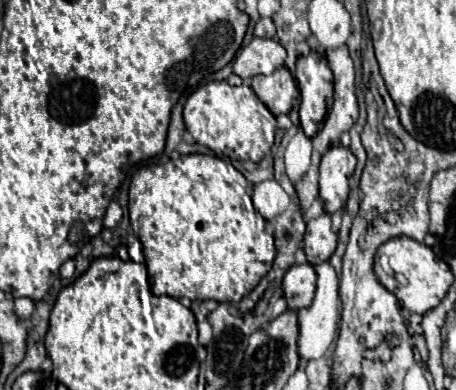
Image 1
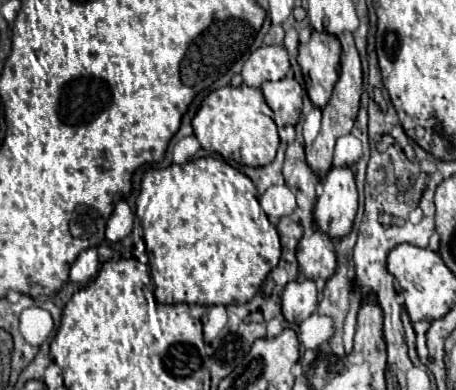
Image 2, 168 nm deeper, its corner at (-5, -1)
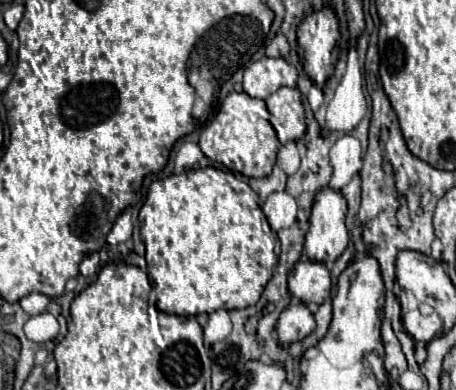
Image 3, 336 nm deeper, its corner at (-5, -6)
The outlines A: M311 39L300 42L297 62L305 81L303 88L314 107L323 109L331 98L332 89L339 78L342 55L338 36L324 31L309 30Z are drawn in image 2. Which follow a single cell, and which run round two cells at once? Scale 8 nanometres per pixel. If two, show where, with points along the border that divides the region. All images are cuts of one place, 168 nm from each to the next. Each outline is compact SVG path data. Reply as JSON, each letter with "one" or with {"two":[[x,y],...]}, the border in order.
{"A":"one"}

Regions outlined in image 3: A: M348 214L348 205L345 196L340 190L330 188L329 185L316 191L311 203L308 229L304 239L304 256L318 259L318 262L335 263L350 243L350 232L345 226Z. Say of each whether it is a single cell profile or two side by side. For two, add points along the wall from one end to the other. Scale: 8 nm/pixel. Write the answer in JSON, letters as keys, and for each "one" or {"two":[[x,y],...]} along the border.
{"A":"one"}

